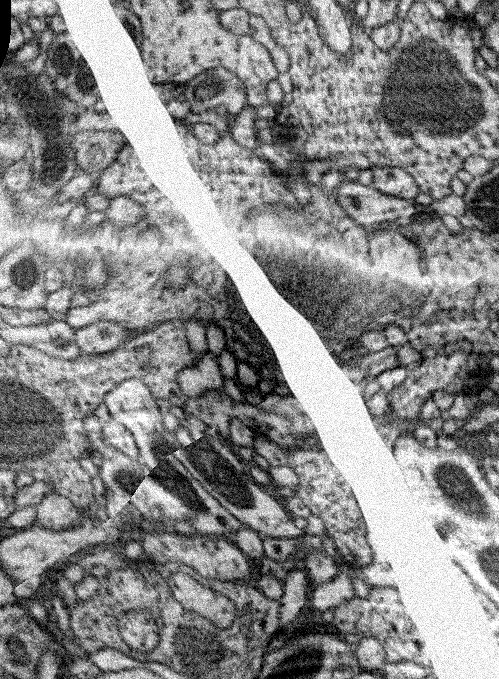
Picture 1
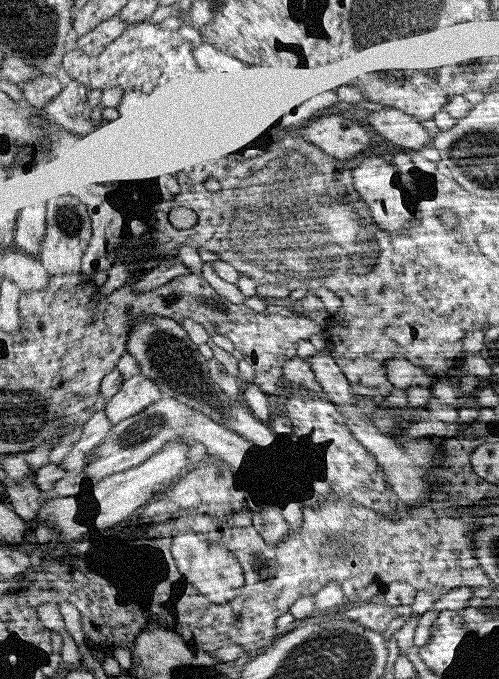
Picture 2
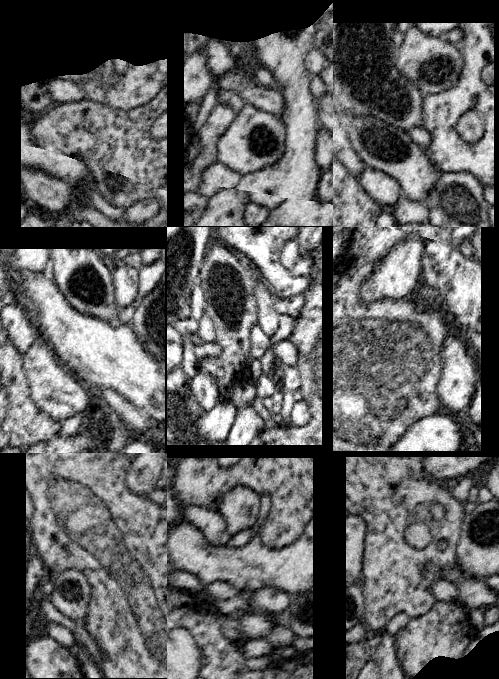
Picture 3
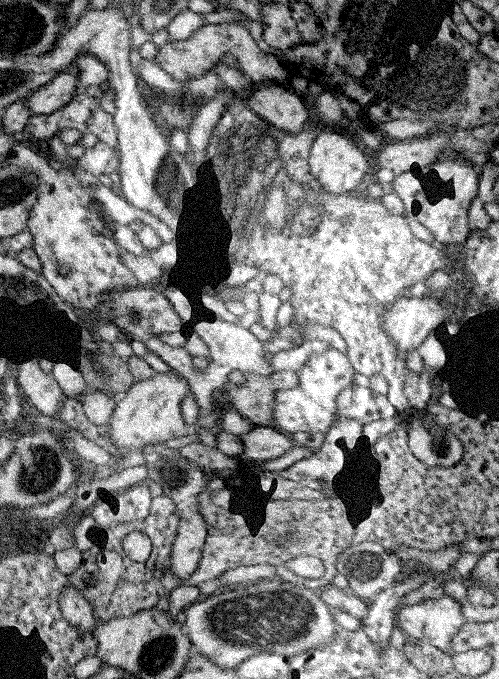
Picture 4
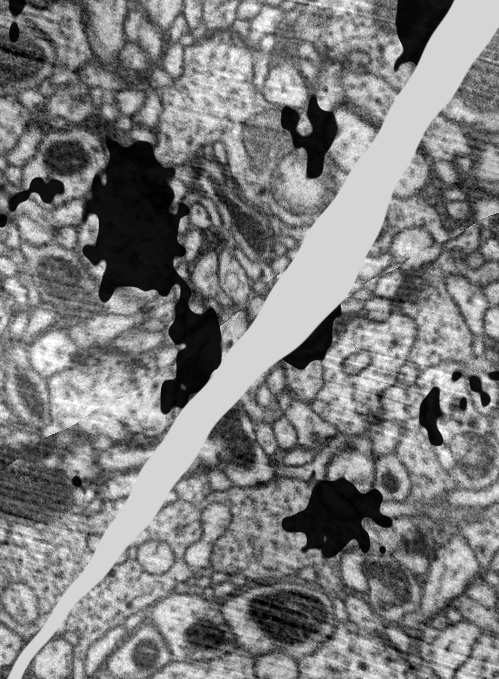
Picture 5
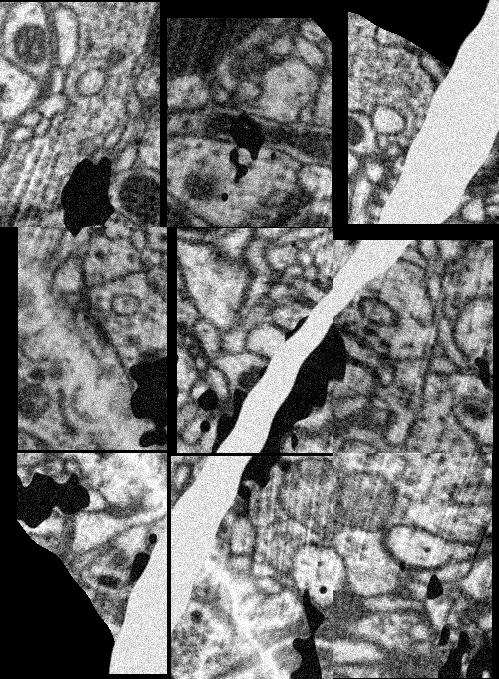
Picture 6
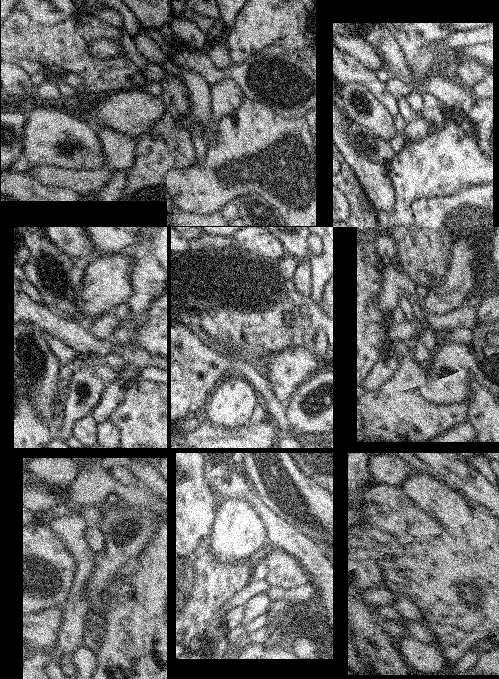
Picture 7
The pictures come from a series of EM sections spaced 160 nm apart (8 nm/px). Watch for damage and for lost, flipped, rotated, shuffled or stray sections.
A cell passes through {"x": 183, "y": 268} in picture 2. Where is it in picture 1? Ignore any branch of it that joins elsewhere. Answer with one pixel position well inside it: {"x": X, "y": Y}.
{"x": 99, "y": 338}

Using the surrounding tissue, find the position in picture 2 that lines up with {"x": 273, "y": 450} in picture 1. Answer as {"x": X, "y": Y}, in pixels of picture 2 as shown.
{"x": 264, "y": 374}

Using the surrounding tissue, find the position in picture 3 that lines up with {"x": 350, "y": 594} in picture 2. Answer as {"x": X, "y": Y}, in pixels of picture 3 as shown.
{"x": 42, "y": 535}

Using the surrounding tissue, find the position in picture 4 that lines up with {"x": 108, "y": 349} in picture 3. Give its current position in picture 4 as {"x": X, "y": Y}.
{"x": 113, "y": 449}

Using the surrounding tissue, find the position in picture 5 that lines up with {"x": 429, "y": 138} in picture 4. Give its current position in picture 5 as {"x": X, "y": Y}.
{"x": 490, "y": 152}

